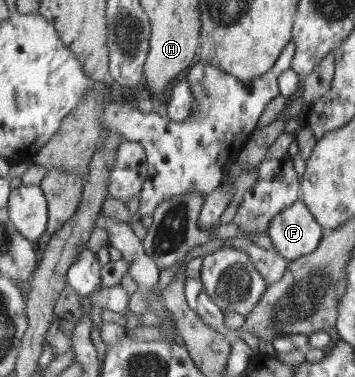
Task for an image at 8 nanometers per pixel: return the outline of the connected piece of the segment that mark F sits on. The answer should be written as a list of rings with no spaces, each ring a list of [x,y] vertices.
[[[301,201],[286,207],[269,223],[267,235],[273,249],[288,262],[312,254],[320,239],[320,226]]]

